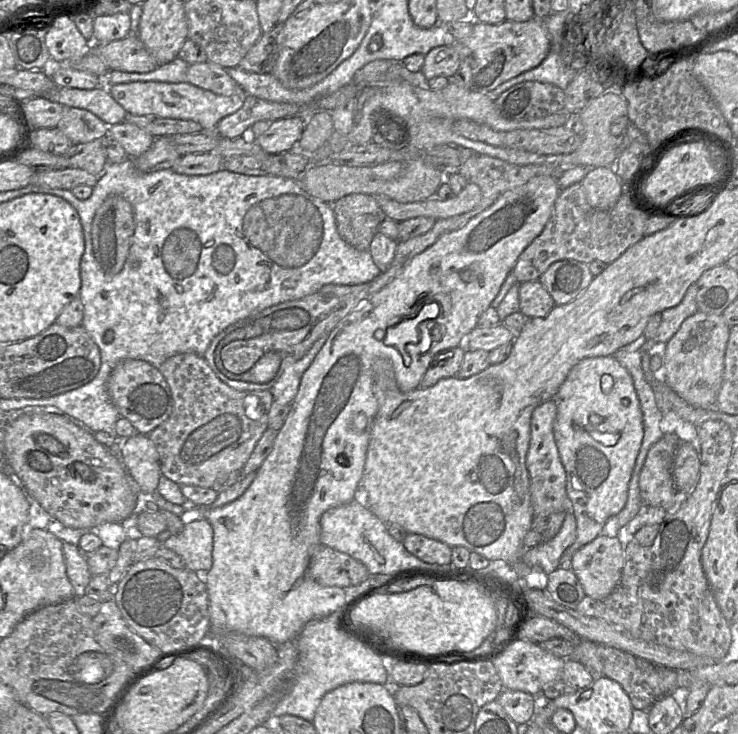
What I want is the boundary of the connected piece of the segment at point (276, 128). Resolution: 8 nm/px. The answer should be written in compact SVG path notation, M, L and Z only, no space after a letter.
M304 117L282 118L272 121L269 128L253 140L270 154L283 154L297 147L305 126Z

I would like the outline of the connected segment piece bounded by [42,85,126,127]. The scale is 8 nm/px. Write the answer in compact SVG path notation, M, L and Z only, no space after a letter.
M108 85L93 89L54 86L47 95L42 96L64 106L86 109L102 119L109 127L125 120L126 110L111 96Z

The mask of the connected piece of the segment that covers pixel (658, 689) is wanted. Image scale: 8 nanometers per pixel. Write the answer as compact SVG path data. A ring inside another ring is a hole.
M598 644L598 649L603 665L602 675L622 686L630 698L633 709L648 711L657 700L680 688L677 670L656 665L629 652L606 645Z

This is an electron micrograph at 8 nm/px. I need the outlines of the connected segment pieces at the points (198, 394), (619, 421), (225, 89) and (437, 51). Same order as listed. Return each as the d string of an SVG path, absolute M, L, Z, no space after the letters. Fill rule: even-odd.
M195 353L176 354L159 369L173 399L170 416L147 434L158 451L161 474L179 486L193 485L219 490L229 474L243 468L268 428L268 413L274 401L273 396L270 390L238 391L229 387L217 378L204 356Z
M614 356L579 361L550 400L554 400L557 406L553 434L566 473L566 493L576 519L576 541L582 547L602 534L606 521L626 505L629 483L644 434L642 411L631 375ZM603 375L609 375L613 380L608 394L601 390Z
M208 61L190 64L186 72L186 81L223 96L242 92L226 68Z
M455 45L439 46L431 49L424 59L421 73L429 80L434 77L452 77L459 67L459 56Z

